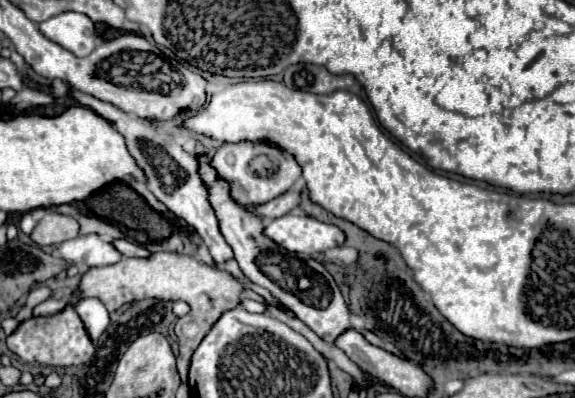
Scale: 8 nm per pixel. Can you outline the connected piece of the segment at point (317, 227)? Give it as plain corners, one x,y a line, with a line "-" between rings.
280,216
264,226
264,236
288,252
314,254
344,244
344,232
310,216

